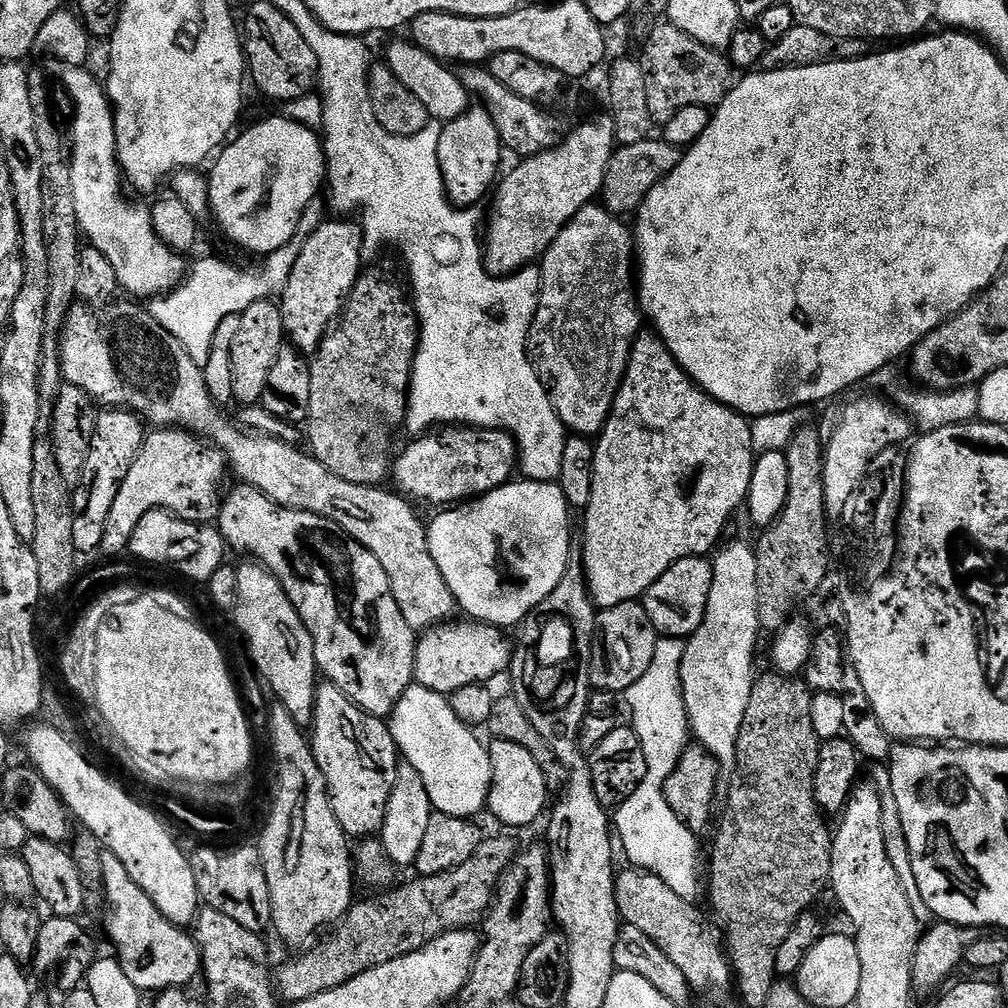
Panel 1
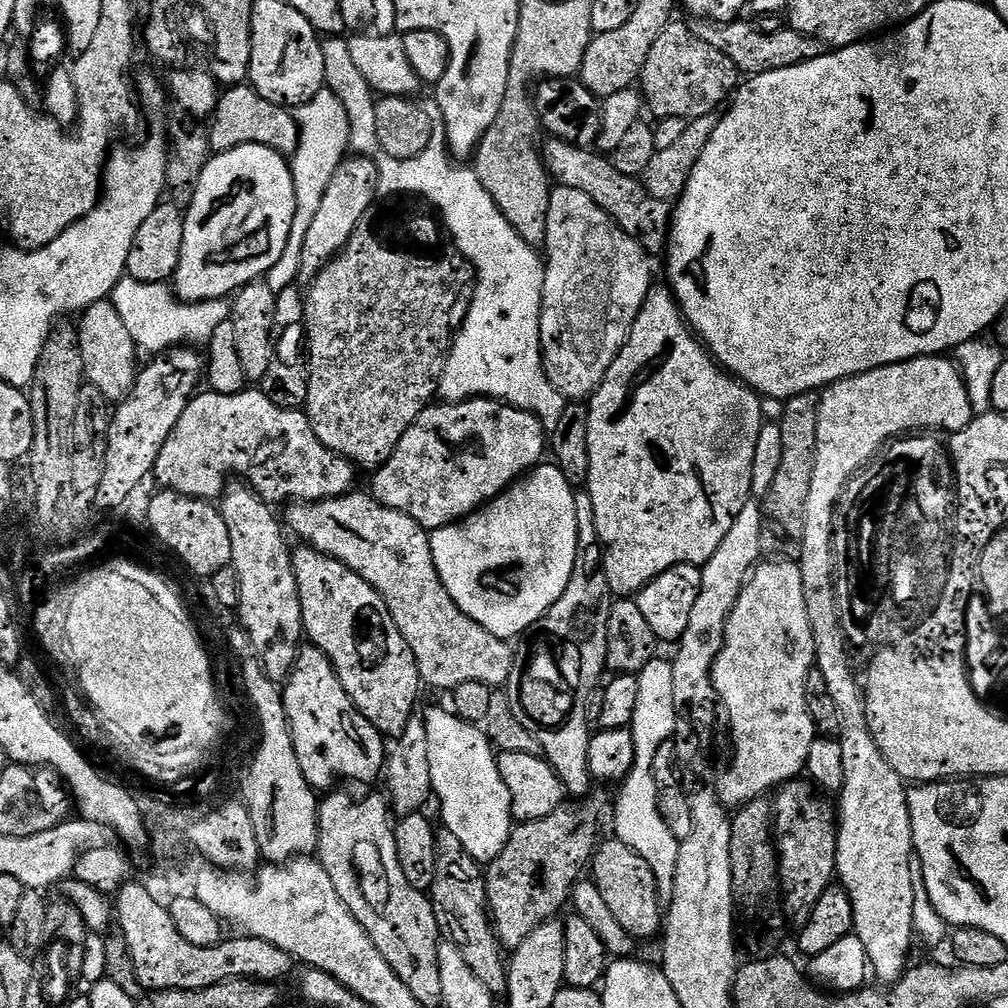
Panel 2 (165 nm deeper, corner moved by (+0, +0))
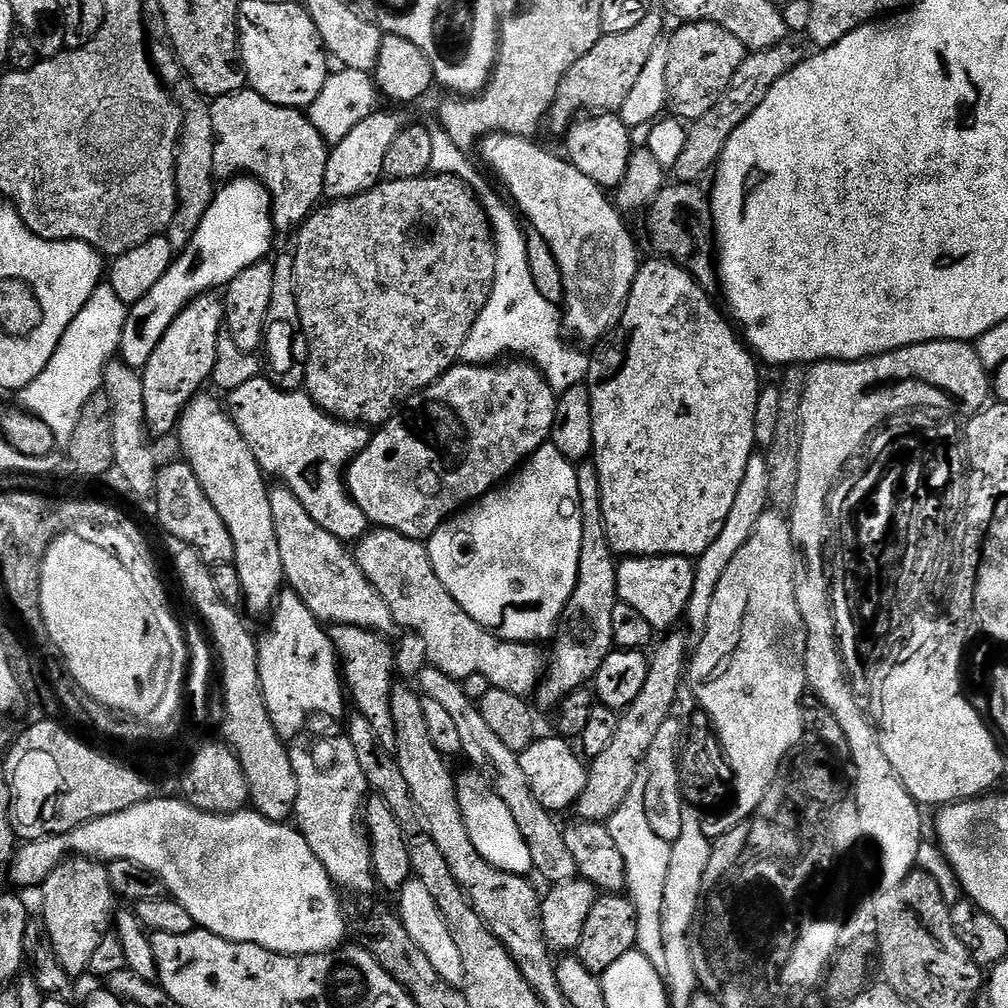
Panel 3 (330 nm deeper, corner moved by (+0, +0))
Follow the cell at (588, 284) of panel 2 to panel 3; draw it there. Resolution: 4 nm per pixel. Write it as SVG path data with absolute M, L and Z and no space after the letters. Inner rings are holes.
M495 132L493 136L486 136L480 141L478 153L484 159L483 167L508 187L507 195L511 203L525 221L528 219L532 223L531 231L538 233L546 246L550 246L554 258L558 258L558 270L562 270L564 287L563 331L569 337L577 336L581 345L592 344L600 339L603 341L620 323L642 256L636 253L636 244L624 225L625 217L610 199L609 193L590 182L590 178L586 178L586 174L582 174L582 170L575 168L563 155L555 156L554 153L539 148L536 142L535 139L524 136L506 136Z

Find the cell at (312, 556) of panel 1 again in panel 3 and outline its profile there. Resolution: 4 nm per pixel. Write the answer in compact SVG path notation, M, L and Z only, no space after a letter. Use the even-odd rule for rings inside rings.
M338 624L331 629L332 645L336 647L338 663L342 669L342 680L350 693L350 700L356 703L355 711L374 726L378 742L389 750L396 747L394 718L390 714L390 694L394 683L394 648L387 644L379 632L367 632L349 624Z

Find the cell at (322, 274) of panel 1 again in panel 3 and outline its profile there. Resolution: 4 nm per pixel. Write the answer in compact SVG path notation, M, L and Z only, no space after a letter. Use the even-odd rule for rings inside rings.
M377 110L362 118L362 122L358 122L358 126L354 126L354 130L350 130L346 138L342 138L342 142L331 145L326 162L324 196L329 201L352 200L358 194L369 192L381 183L386 154L394 144L394 138L398 138L405 126L406 120L396 112Z

